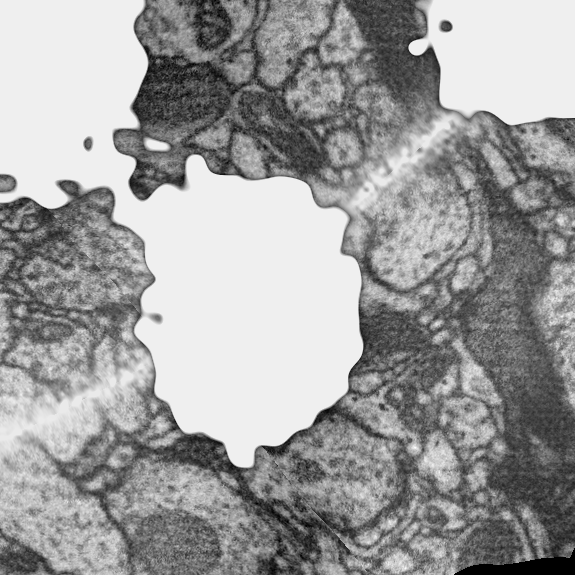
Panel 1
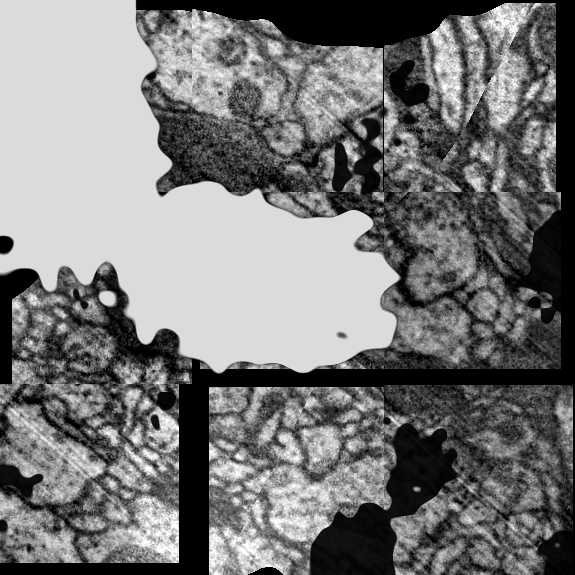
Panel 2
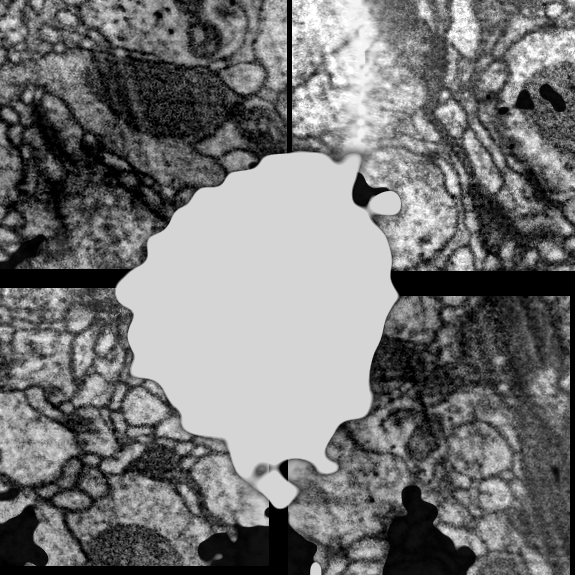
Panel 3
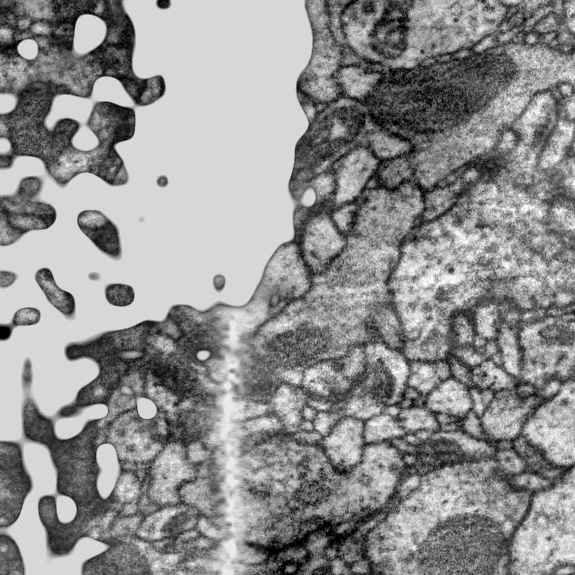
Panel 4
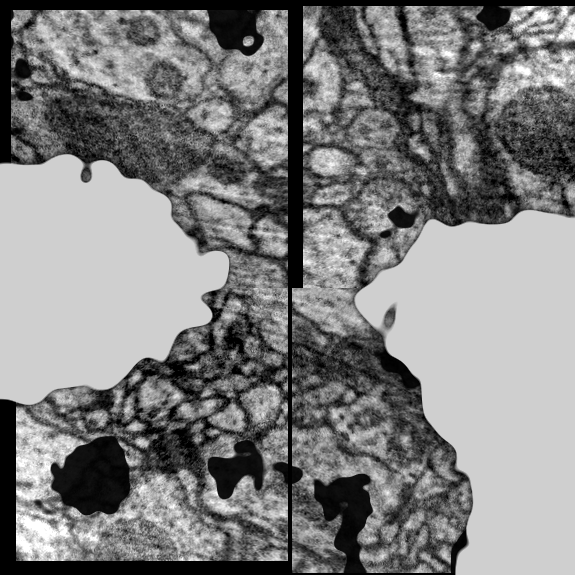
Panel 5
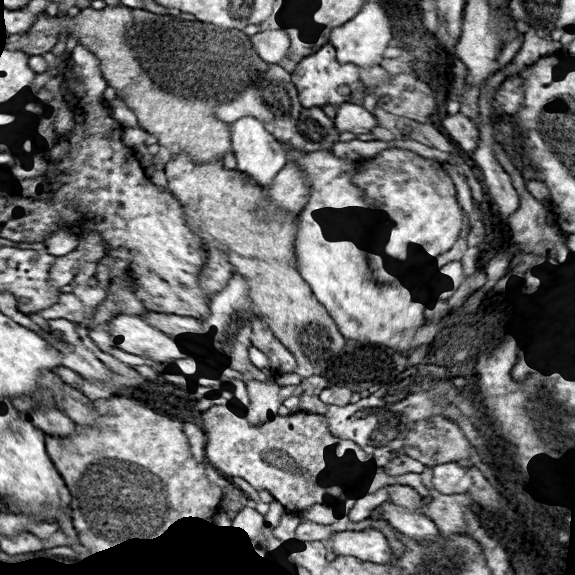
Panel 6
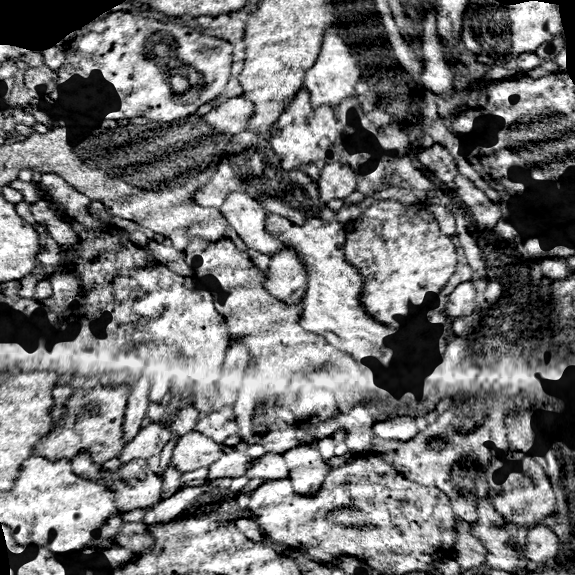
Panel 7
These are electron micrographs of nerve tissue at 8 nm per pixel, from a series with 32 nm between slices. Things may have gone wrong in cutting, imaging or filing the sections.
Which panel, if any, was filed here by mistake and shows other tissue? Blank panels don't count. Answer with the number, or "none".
none

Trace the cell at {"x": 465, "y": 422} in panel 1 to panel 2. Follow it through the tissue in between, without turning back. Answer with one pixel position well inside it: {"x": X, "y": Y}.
{"x": 511, "y": 487}

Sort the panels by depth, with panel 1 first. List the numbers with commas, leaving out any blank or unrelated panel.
1, 4, 7, 3, 6, 2, 5

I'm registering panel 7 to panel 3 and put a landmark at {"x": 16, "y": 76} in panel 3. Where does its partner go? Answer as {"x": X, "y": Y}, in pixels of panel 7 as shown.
{"x": 8, "y": 158}

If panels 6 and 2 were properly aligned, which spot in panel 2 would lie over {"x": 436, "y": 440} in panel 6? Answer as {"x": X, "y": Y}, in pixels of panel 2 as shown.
{"x": 511, "y": 485}

